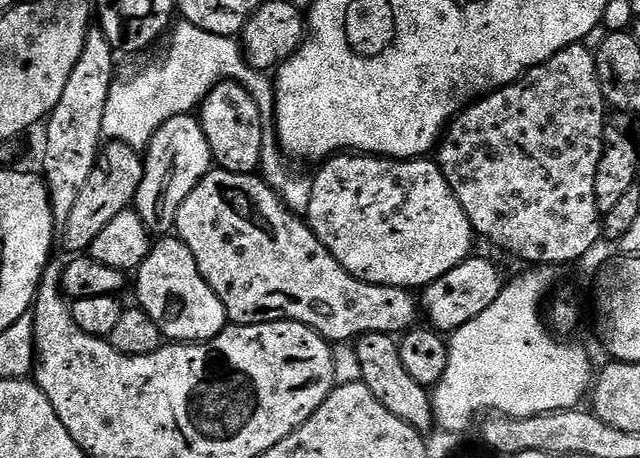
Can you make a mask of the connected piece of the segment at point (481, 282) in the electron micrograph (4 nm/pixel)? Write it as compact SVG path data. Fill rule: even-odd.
M470 255L466 261L459 263L459 267L447 271L447 275L435 279L420 290L420 312L424 320L426 317L430 321L426 322L442 335L451 335L456 329L463 327L463 323L471 323L471 319L483 315L483 311L487 311L487 307L491 307L491 303L499 299L503 288L500 267L485 257L477 256Z

